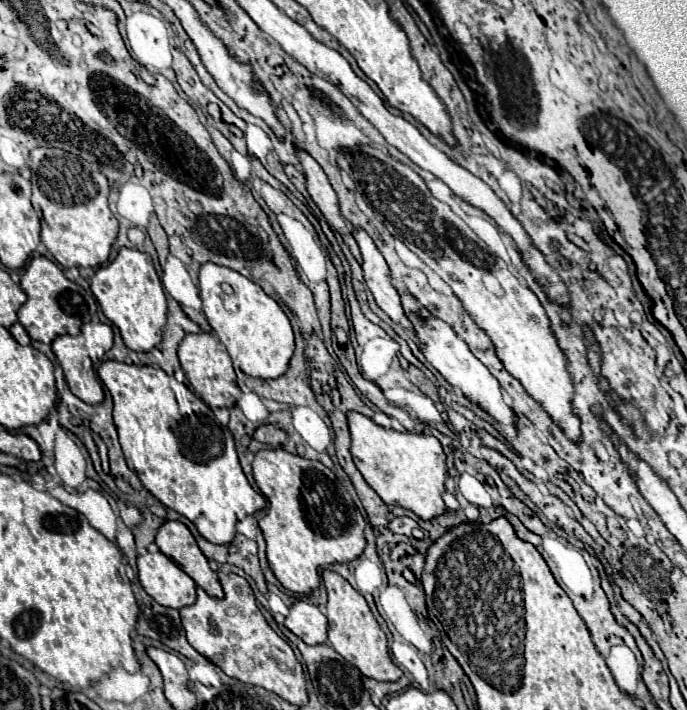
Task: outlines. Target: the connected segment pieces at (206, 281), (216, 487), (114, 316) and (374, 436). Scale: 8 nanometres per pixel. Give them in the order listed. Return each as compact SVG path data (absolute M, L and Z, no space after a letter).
M212 262L200 268L198 286L208 324L226 346L234 366L252 378L280 378L294 350L294 332L280 304L252 280Z
M102 362L98 376L114 398L114 424L118 428L120 446L124 450L126 462L138 474L144 488L156 496L164 506L186 516L198 532L212 544L228 544L236 536L236 522L258 510L264 509L266 500L258 494L246 480L232 432L228 426L220 424L212 410L191 392L186 385L168 375L162 368L136 366L122 362Z
M120 248L118 256L110 264L96 270L90 288L106 318L118 326L122 340L130 350L148 352L162 340L162 328L166 324L166 296L154 264L144 252Z
M358 412L348 414L348 424L352 434L352 458L368 486L386 504L412 510L422 520L434 520L446 512L442 500L448 476L446 454L434 436L386 430Z

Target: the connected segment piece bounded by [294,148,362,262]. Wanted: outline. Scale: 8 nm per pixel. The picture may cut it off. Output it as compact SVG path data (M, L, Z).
M294 148L296 156L300 158L300 164L302 164L302 174L304 174L304 180L306 180L306 190L308 194L312 196L312 200L316 202L316 206L320 208L320 212L326 216L326 220L342 234L344 242L350 246L352 254L356 256L358 262L360 260L360 252L358 252L358 246L350 234L350 226L346 222L346 218L340 214L340 208L338 208L338 198L336 198L336 192L332 190L324 170L320 168L320 164L302 148Z

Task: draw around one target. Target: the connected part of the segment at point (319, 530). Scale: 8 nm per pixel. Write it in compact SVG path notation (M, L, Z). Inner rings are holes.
M278 448L256 452L252 472L260 492L268 500L268 512L258 522L266 540L268 562L286 590L310 594L320 586L320 566L360 558L366 548L366 522L330 468Z

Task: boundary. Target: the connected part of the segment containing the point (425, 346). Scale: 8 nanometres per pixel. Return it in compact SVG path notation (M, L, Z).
M406 290L400 292L400 300L402 300L402 306L404 306L404 312L408 314L408 320L414 326L414 342L420 346L428 364L432 364L454 388L460 388L468 398L472 398L488 414L492 414L494 420L498 420L500 424L514 426L516 416L514 416L512 408L502 400L498 380L488 372L488 368L478 358L474 358L474 354L468 350L466 342L462 338L458 338L456 332L446 322L442 322L434 316L428 316L428 318L420 316L420 304L410 292L406 292Z

